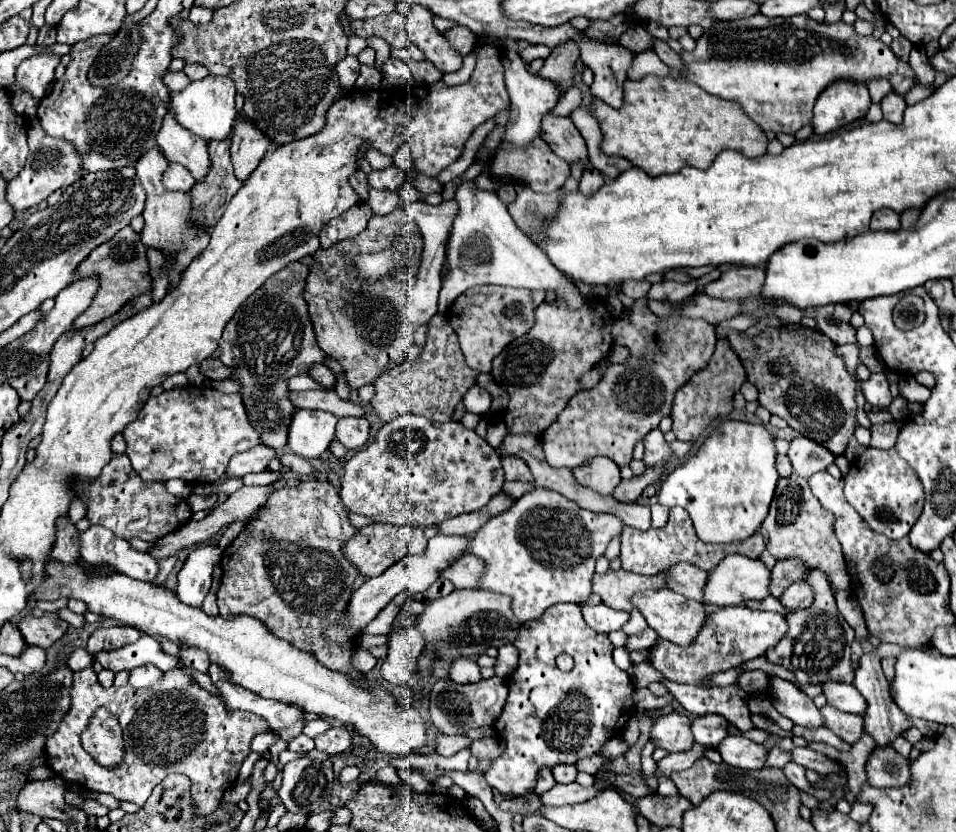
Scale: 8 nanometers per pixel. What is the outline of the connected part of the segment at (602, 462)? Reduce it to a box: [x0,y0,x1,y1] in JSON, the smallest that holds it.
[573,458,621,496]

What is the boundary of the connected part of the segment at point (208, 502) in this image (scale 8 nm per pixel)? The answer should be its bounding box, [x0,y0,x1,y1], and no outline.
[187,494,217,512]

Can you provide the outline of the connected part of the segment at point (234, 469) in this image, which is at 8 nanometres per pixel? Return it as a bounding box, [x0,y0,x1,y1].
[227,446,275,478]

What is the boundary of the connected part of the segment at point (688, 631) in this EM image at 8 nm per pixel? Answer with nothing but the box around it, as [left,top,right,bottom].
[633,588,707,644]

